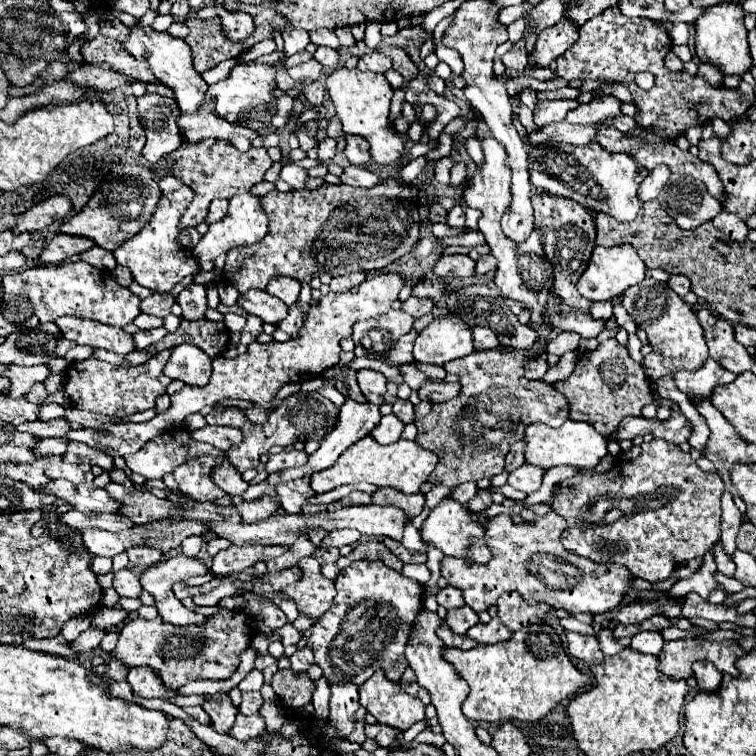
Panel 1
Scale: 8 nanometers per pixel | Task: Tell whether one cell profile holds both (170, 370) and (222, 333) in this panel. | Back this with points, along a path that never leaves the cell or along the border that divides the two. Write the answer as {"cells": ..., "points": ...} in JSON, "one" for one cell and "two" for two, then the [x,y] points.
{"cells":"two","points":[[171,349],[177,347],[179,344],[182,343],[194,344],[195,346],[202,348],[210,356],[210,359],[212,359]]}

